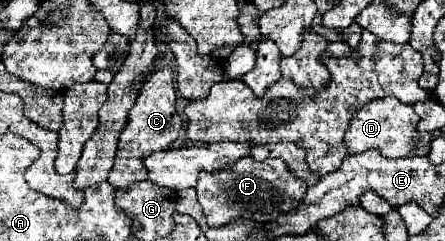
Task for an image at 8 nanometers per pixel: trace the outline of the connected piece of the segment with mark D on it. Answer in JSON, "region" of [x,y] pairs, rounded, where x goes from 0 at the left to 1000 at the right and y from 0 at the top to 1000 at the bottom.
{"region":[[[888,402],[838,411],[820,427],[807,461],[798,461],[798,477],[784,502],[784,535],[771,568],[780,643],[847,618],[861,651],[919,651],[933,627],[937,510],[942,510],[942,477],[933,469],[928,436],[910,436]]]}

